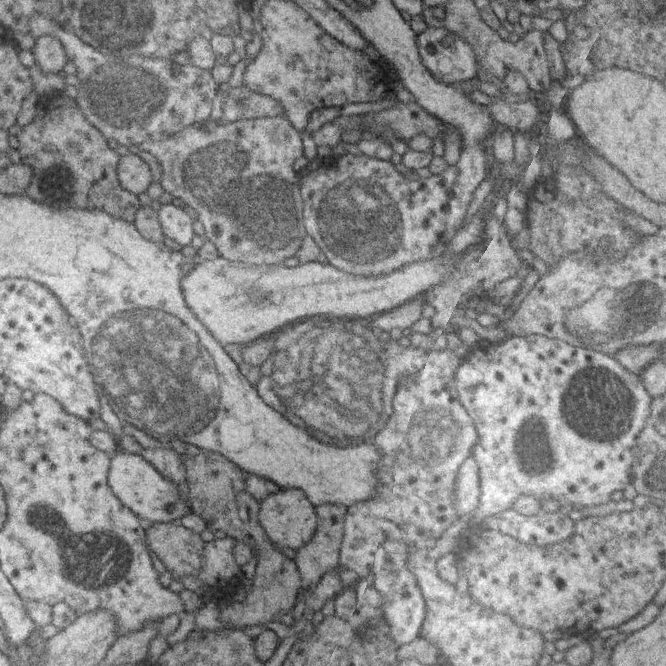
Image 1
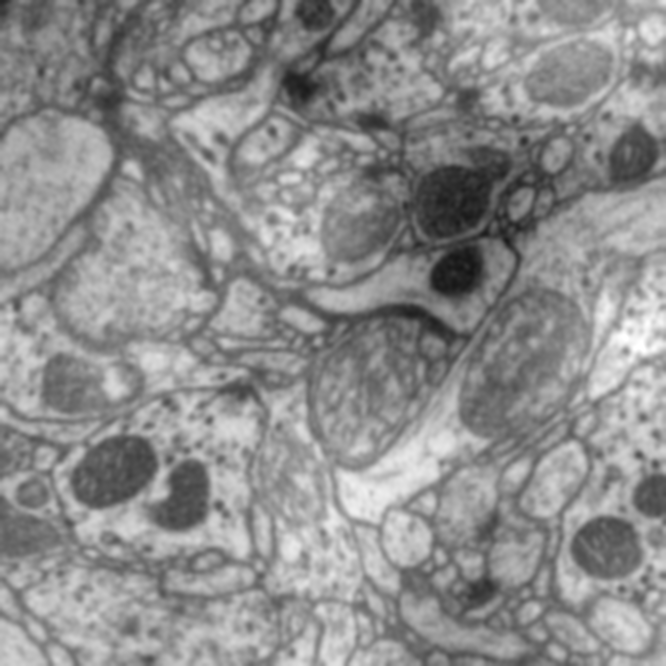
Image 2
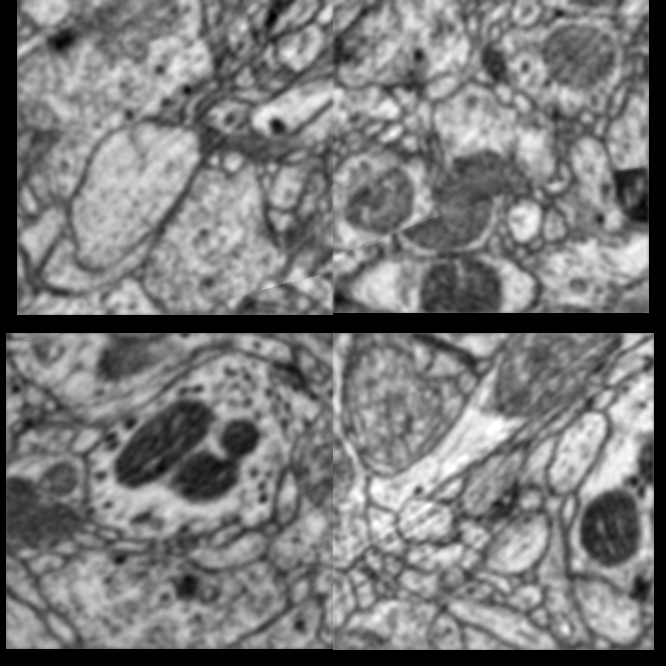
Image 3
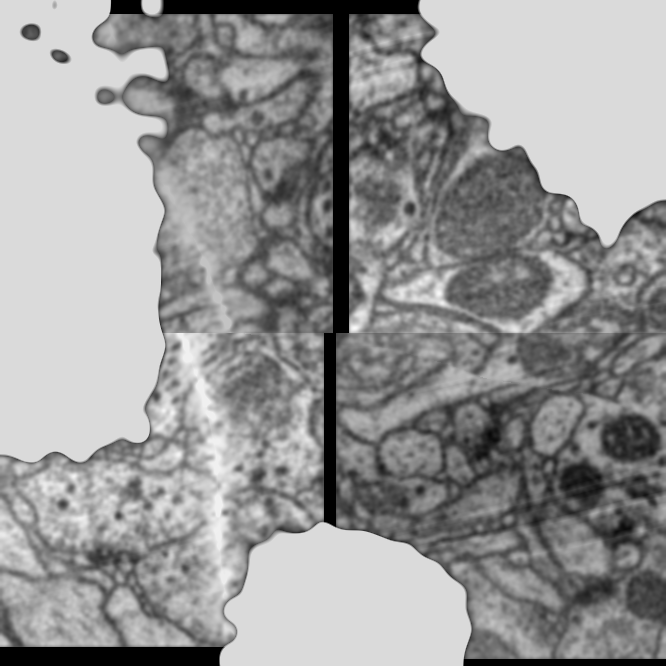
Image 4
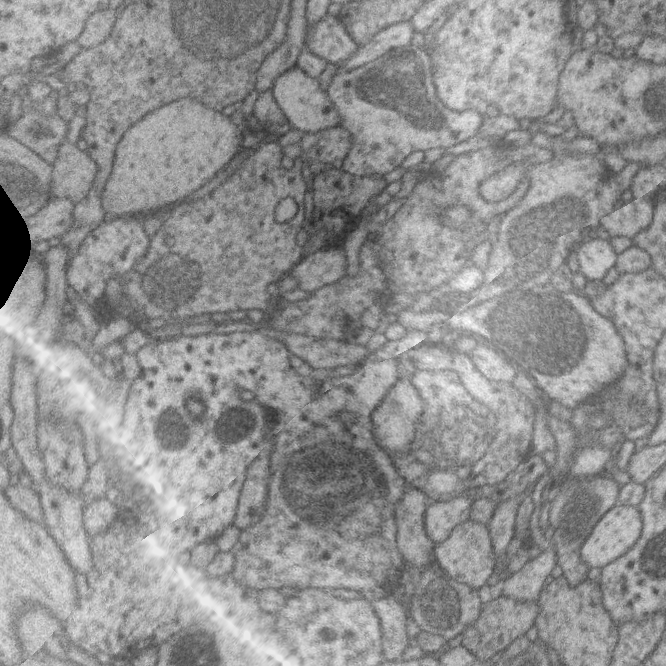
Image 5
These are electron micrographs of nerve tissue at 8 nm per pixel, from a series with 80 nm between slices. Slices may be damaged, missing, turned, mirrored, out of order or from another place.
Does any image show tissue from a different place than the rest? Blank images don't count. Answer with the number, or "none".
none

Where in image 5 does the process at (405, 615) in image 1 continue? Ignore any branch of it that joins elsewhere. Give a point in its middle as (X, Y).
(337, 634)

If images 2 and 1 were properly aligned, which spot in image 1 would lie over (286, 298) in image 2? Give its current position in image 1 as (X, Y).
(430, 282)

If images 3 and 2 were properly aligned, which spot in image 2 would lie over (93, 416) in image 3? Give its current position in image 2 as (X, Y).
(45, 436)

